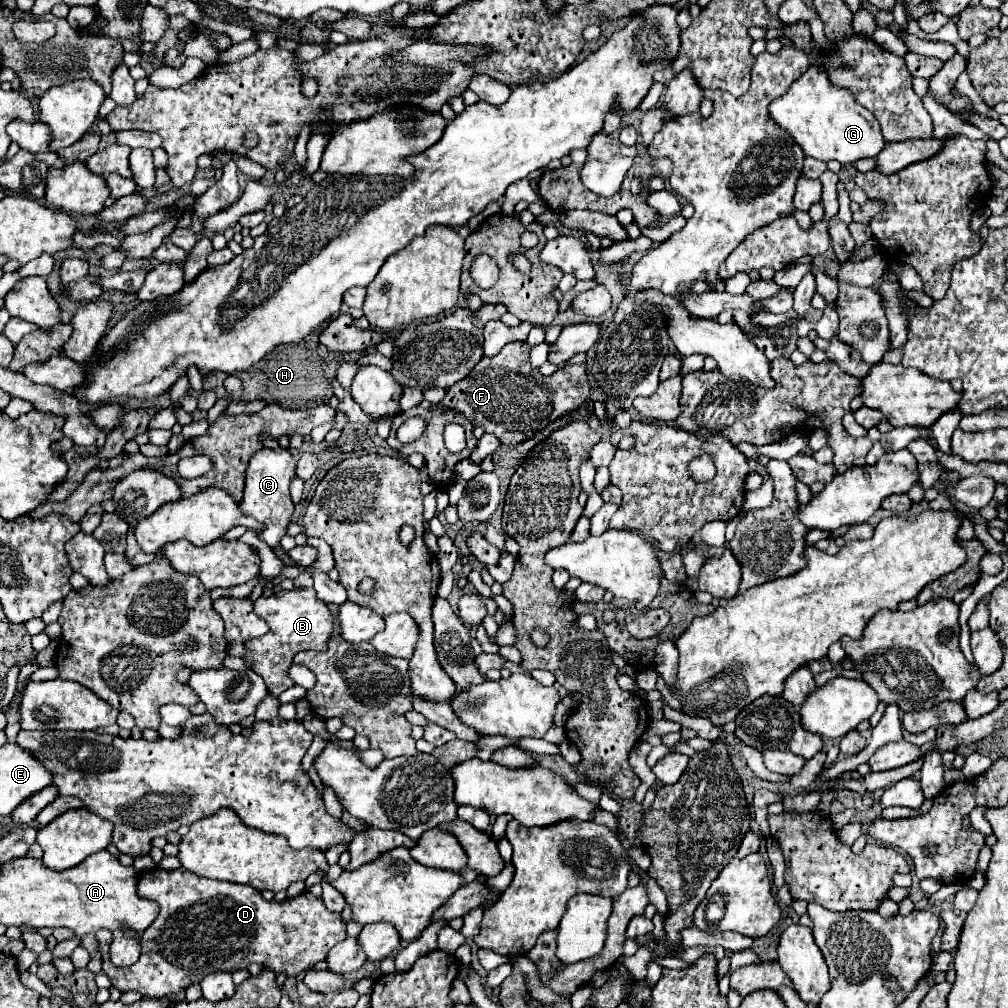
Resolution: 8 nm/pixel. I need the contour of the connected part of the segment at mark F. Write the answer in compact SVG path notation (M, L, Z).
M509 342L497 356L493 356L493 358L485 356L473 368L473 374L469 374L465 380L461 380L461 384L455 384L453 388L447 390L447 396L439 406L447 408L447 410L457 408L457 412L465 414L473 422L473 426L481 426L485 432L495 434L503 444L513 444L513 446L533 438L539 430L543 430L551 422L559 420L561 416L577 412L585 404L585 400L591 396L587 366L585 364L567 366L567 368L557 370L553 376L543 376L539 368L531 366L529 352L531 352L531 348L527 346L527 342Z

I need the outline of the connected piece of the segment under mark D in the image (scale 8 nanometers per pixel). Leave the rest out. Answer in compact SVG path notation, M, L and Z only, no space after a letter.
M159 868L147 870L141 874L137 890L141 898L157 900L161 906L157 920L141 936L141 960L135 966L117 968L109 960L109 944L111 944L109 932L99 930L95 938L99 942L99 952L103 958L103 972L111 978L113 986L119 988L121 992L127 992L127 990L141 992L147 998L175 998L189 984L201 982L211 972L217 972L217 970L233 972L233 970L249 966L251 962L273 968L277 974L285 972L287 976L299 976L313 964L325 960L329 950L337 942L343 942L347 938L345 922L341 920L341 914L329 912L323 900L313 896L311 892L307 894L303 892L283 902L275 902L275 900L267 902L261 896L261 892L257 892L251 886L201 878L185 868L177 868L169 872L159 870Z

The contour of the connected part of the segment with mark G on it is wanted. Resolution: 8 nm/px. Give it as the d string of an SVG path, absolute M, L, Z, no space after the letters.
M811 66L799 80L795 80L787 94L771 102L769 110L773 120L781 128L789 130L807 156L823 162L837 160L843 166L855 164L861 158L875 158L885 146L875 116L855 102L849 88L835 86L827 78L827 70L823 66Z

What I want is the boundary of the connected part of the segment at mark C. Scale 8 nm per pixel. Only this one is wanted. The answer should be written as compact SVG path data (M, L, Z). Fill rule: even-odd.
M261 448L259 452L253 454L253 458L249 460L247 466L247 480L245 480L245 496L241 500L241 510L249 516L253 516L257 522L265 524L265 530L259 532L259 538L265 540L271 548L275 548L279 544L279 540L283 538L287 524L291 522L291 514L293 514L293 502L291 502L291 494L289 494L289 484L295 478L295 468L297 462L293 458L293 454L287 448Z

